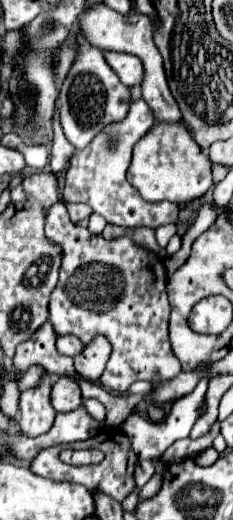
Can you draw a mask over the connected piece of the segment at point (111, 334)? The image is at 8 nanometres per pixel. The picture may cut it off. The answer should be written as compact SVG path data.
M62 203L50 209L46 235L62 247L60 281L50 295L50 323L58 335L76 335L84 343L90 343L98 335L110 341L112 353L100 385L116 393L126 393L134 381L150 381L154 377L172 379L172 375L178 375L180 361L174 357L168 341L170 309L162 257L146 251L146 247L140 247L128 237L108 241L102 235L90 233L88 227L74 225Z

